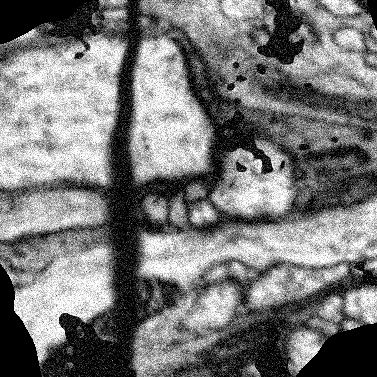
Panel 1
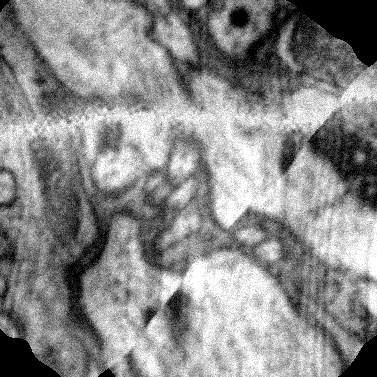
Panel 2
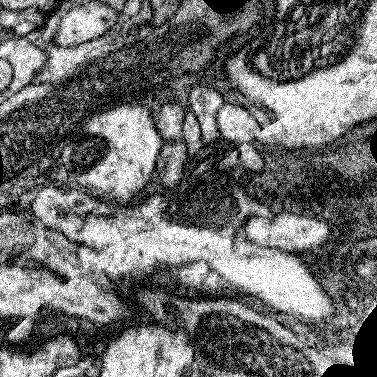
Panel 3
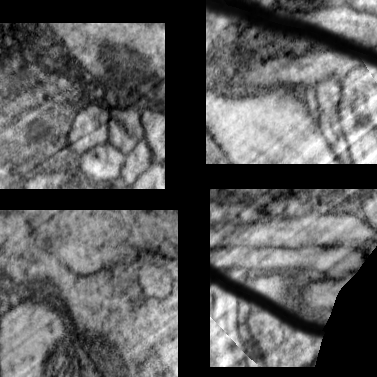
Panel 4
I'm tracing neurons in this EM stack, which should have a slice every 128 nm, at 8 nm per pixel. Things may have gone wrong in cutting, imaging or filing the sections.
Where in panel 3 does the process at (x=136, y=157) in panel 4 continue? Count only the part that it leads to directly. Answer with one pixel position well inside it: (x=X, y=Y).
(x=190, y=129)

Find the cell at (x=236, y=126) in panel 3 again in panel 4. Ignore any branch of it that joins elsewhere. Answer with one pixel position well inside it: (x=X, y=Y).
(x=105, y=164)

